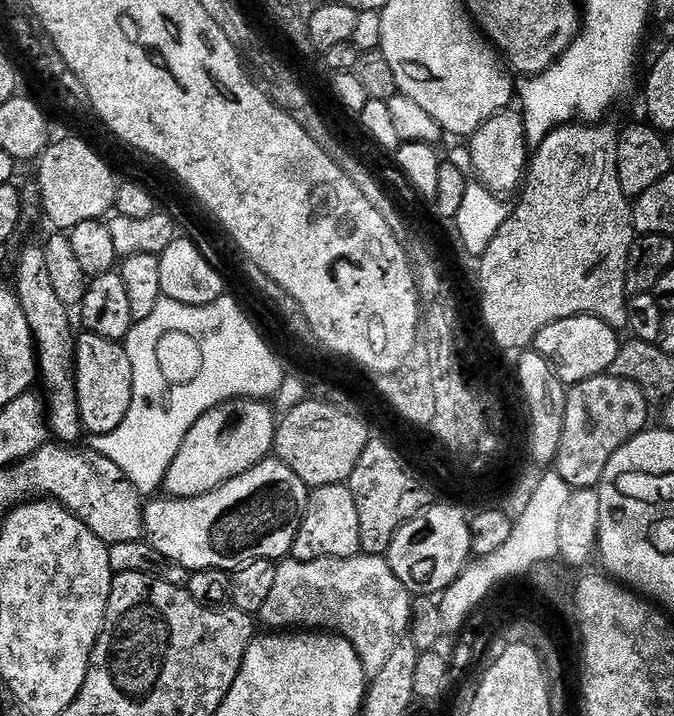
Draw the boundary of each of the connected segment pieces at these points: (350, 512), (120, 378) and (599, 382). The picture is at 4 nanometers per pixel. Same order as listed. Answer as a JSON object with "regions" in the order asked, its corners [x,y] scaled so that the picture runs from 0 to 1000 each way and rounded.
{"regions":[[[[515,675],[461,683],[448,735],[439,747],[430,777],[435,782],[472,779],[519,779],[536,775],[537,735],[531,729],[531,707]]],[[[125,464],[113,478],[113,549],[119,568],[119,587],[125,591],[125,603],[136,609],[163,606],[181,595],[181,584],[187,584],[187,573],[196,566],[196,518],[193,500],[184,492],[182,479],[157,472],[145,472],[145,466]]],[[[907,522],[869,528],[847,538],[840,547],[834,617],[822,644],[823,659],[850,684],[883,683],[896,666],[905,640],[924,631],[930,620],[963,596],[961,570],[964,560],[947,538]]]]}

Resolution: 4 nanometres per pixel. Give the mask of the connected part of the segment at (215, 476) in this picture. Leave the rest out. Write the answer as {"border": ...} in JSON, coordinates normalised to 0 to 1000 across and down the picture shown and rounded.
{"border":[[[358,556],[300,578],[276,606],[258,645],[252,645],[242,686],[264,698],[304,693],[399,641],[409,617],[412,581],[398,567],[384,559]]]}

